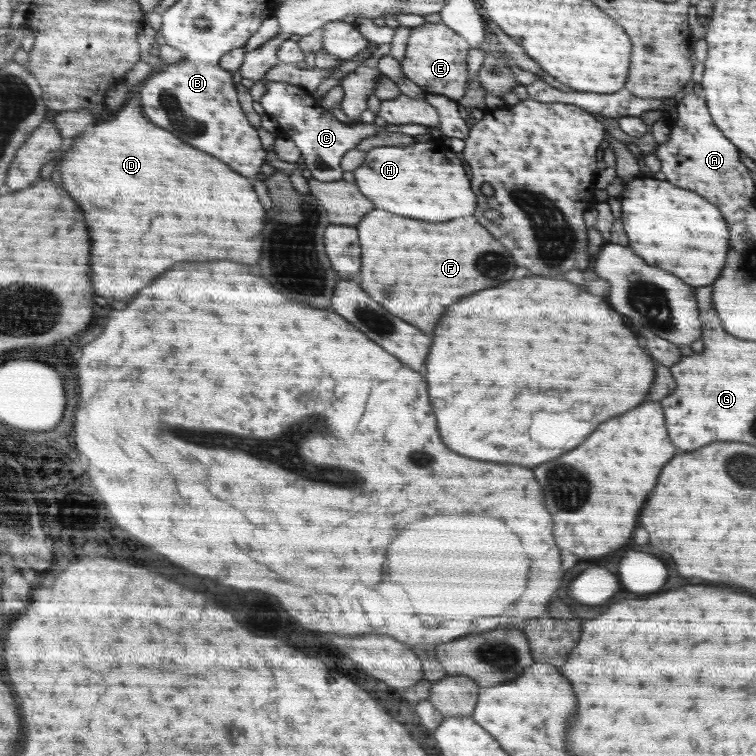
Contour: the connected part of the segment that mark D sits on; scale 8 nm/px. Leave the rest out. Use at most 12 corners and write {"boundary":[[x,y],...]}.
{"boundary":[[143,81],[62,166],[98,296],[260,260],[248,177],[146,120]]}

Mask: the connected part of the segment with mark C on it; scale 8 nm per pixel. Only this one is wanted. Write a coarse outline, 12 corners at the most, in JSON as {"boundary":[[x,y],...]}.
{"boundary":[[268,81],[260,106],[320,182],[342,180],[342,156],[384,132],[421,124],[340,122],[300,87]]}

